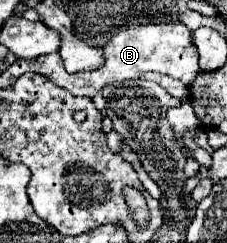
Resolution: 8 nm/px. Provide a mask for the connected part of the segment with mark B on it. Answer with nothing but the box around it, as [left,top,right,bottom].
[30,21,200,97]

